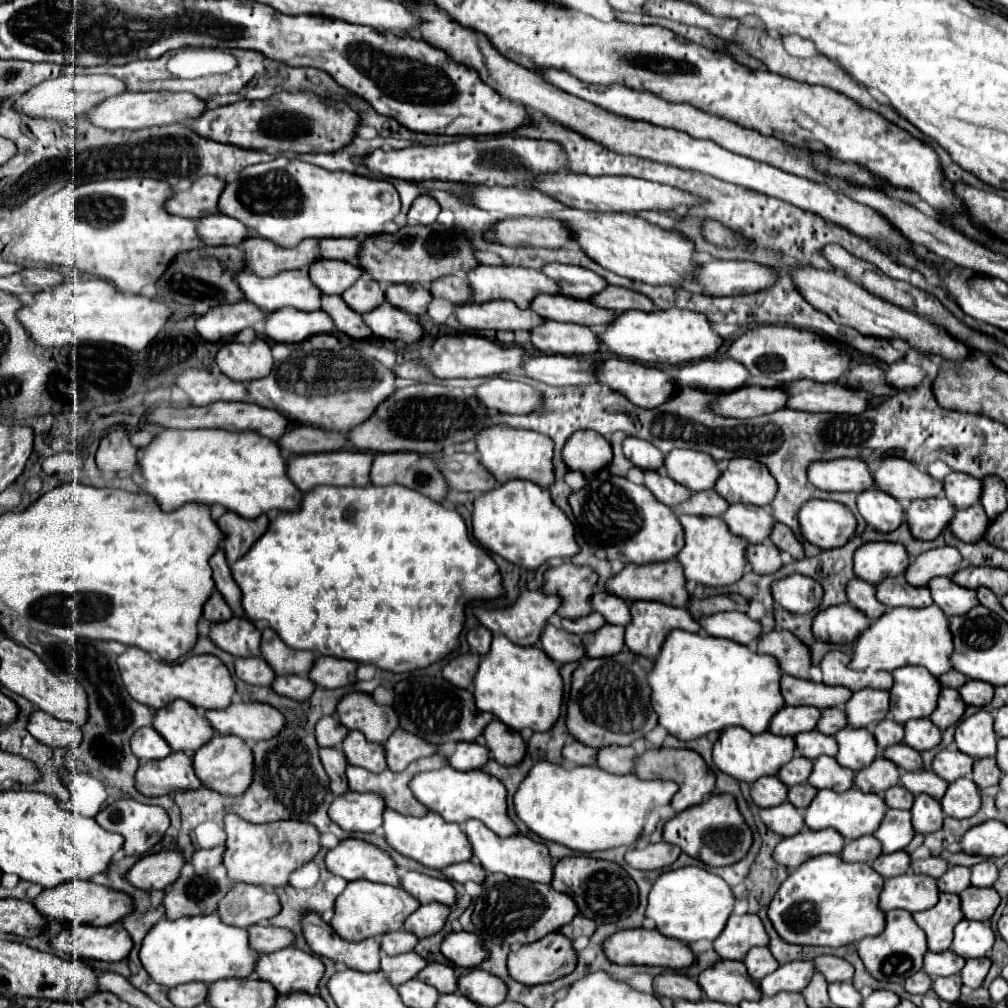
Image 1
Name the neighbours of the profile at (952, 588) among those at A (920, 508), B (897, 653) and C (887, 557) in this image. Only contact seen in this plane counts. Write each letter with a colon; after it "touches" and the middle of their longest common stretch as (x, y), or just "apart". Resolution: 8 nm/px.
A: apart
B: touches (941, 610)
C: apart

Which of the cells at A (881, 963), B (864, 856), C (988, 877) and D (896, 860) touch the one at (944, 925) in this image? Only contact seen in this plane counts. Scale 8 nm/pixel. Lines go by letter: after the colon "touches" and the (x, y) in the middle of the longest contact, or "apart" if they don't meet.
A: touches (921, 929)
B: apart
C: apart
D: apart

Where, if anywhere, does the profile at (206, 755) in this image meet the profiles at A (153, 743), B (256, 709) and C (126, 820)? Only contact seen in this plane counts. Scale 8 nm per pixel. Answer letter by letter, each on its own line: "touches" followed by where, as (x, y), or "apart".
A: apart
B: touches (235, 735)
C: apart

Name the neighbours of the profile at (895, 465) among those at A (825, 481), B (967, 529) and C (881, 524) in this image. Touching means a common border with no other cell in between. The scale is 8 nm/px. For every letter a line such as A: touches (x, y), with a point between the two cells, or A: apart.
A: touches (872, 476)
B: apart
C: touches (889, 494)

